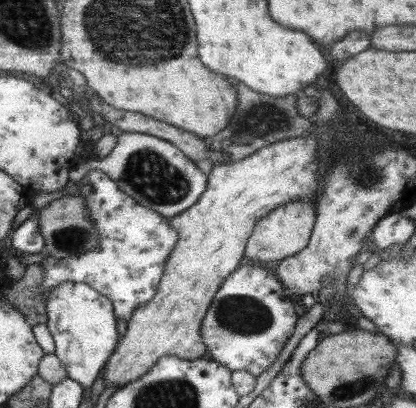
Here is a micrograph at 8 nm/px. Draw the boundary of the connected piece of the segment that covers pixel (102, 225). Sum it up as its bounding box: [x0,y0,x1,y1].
[41,169,179,321]

